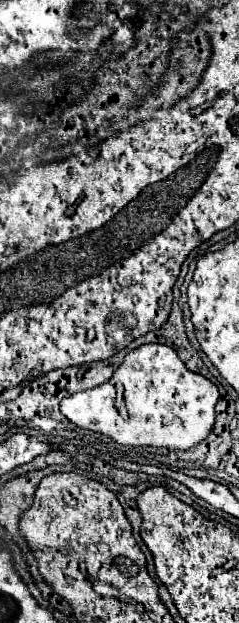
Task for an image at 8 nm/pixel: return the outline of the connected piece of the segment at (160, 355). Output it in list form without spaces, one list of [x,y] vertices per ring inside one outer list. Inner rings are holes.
[[[142,345],[130,351],[124,361],[126,419],[120,416],[114,405],[116,391],[102,391],[98,387],[63,399],[60,404],[62,415],[74,425],[104,433],[123,446],[190,449],[208,437],[218,401],[218,387],[212,381],[188,371],[176,351],[168,345]]]

